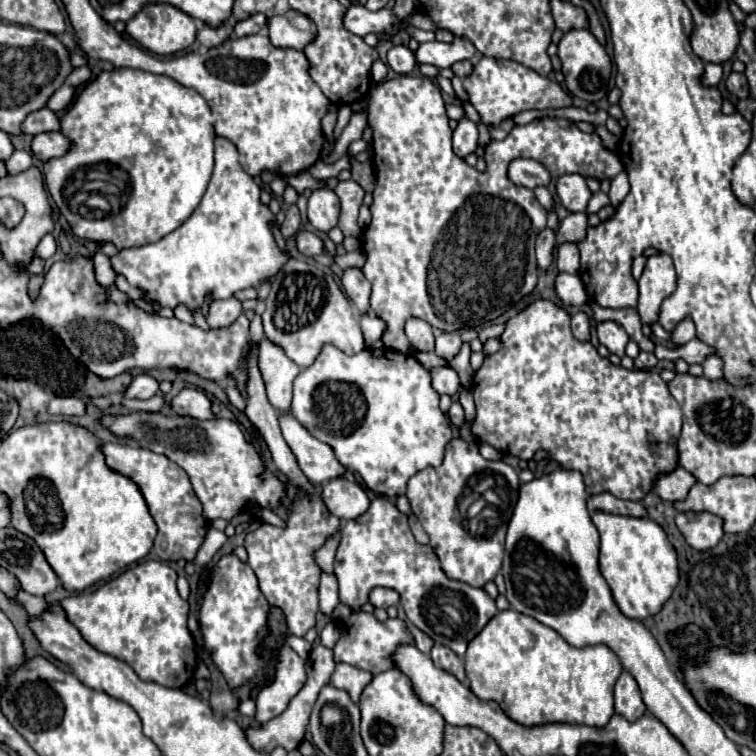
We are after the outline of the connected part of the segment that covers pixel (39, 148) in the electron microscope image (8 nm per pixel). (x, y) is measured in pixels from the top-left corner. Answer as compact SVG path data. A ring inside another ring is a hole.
M60 131L34 135L34 141L32 141L32 153L40 161L50 161L56 157L62 157L70 151L70 147L72 147L72 141Z

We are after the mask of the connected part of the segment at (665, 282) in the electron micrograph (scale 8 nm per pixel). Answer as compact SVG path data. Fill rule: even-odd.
M658 253L648 257L642 277L638 279L638 315L642 323L652 325L658 321L662 301L676 289L676 271L672 257Z

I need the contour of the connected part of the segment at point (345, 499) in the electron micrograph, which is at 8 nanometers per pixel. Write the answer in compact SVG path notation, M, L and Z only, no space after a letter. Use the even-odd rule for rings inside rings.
M344 477L330 479L322 485L322 491L328 511L340 519L358 517L370 505L370 499L366 497L364 489L358 483L352 483Z

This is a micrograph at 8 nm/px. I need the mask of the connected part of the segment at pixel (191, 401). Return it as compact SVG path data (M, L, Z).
M196 387L182 389L170 401L170 409L178 417L192 417L192 419L202 419L202 421L214 417L212 411L210 411L210 399L206 397L204 391L196 389Z

